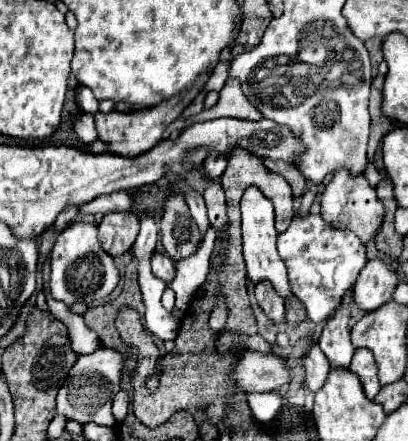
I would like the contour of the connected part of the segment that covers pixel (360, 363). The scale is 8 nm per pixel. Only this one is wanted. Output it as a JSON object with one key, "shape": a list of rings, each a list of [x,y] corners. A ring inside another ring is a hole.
{"shape":[[[357,349],[353,355],[353,361],[349,365],[349,369],[353,369],[353,373],[359,375],[365,395],[369,399],[375,399],[375,395],[381,389],[381,383],[377,379],[377,371],[375,371],[375,357],[371,355],[371,351],[367,349]]]}

